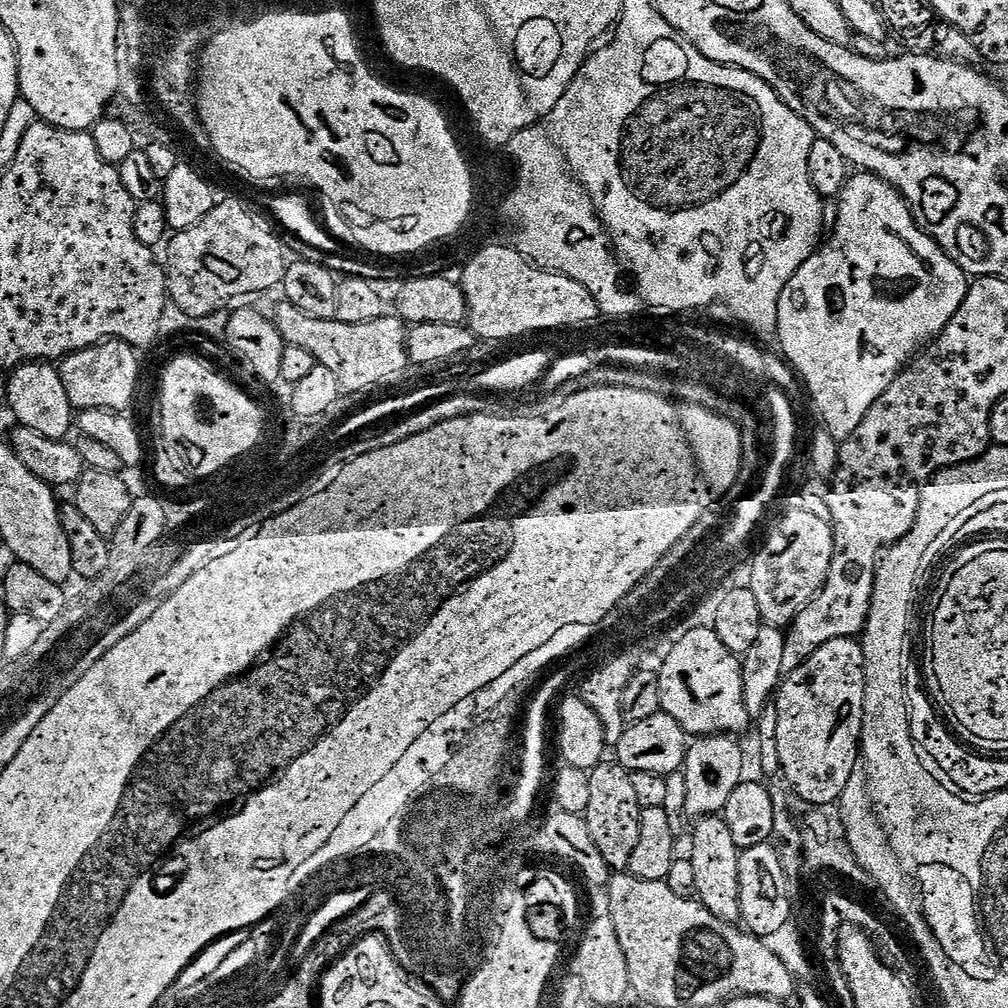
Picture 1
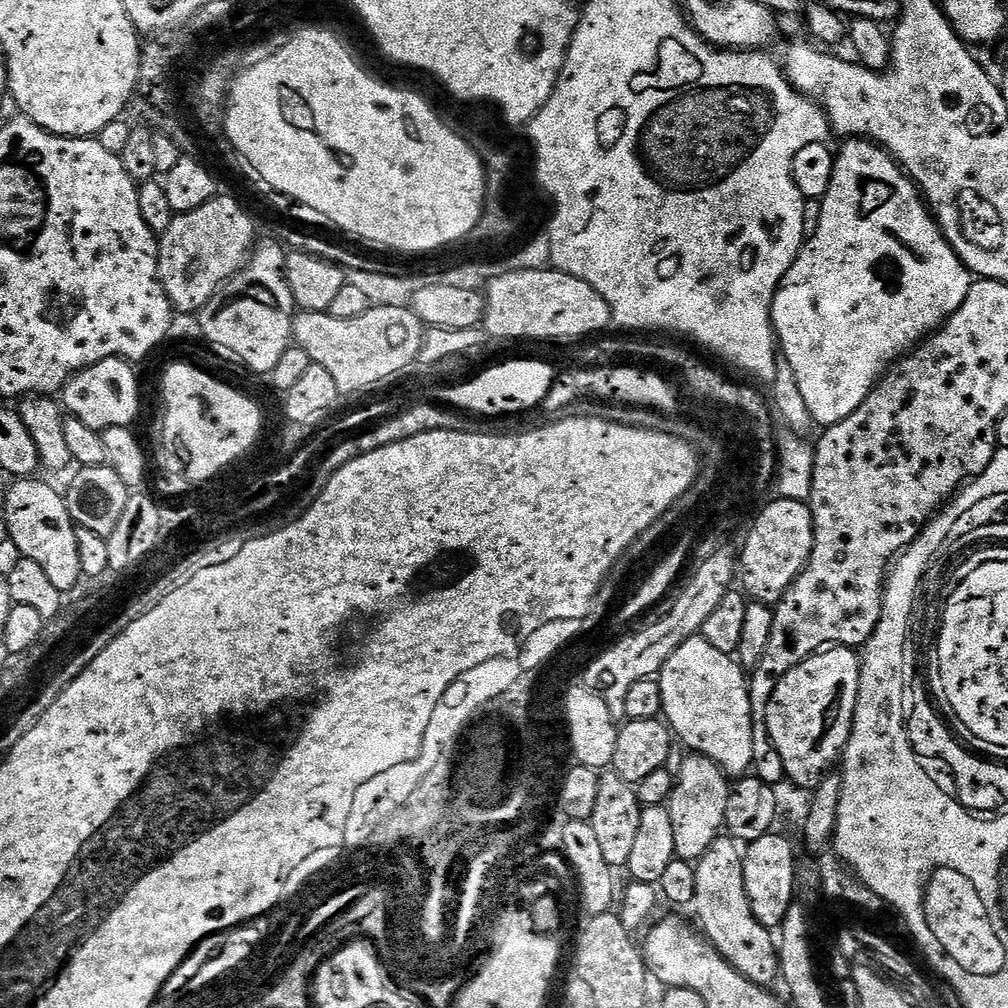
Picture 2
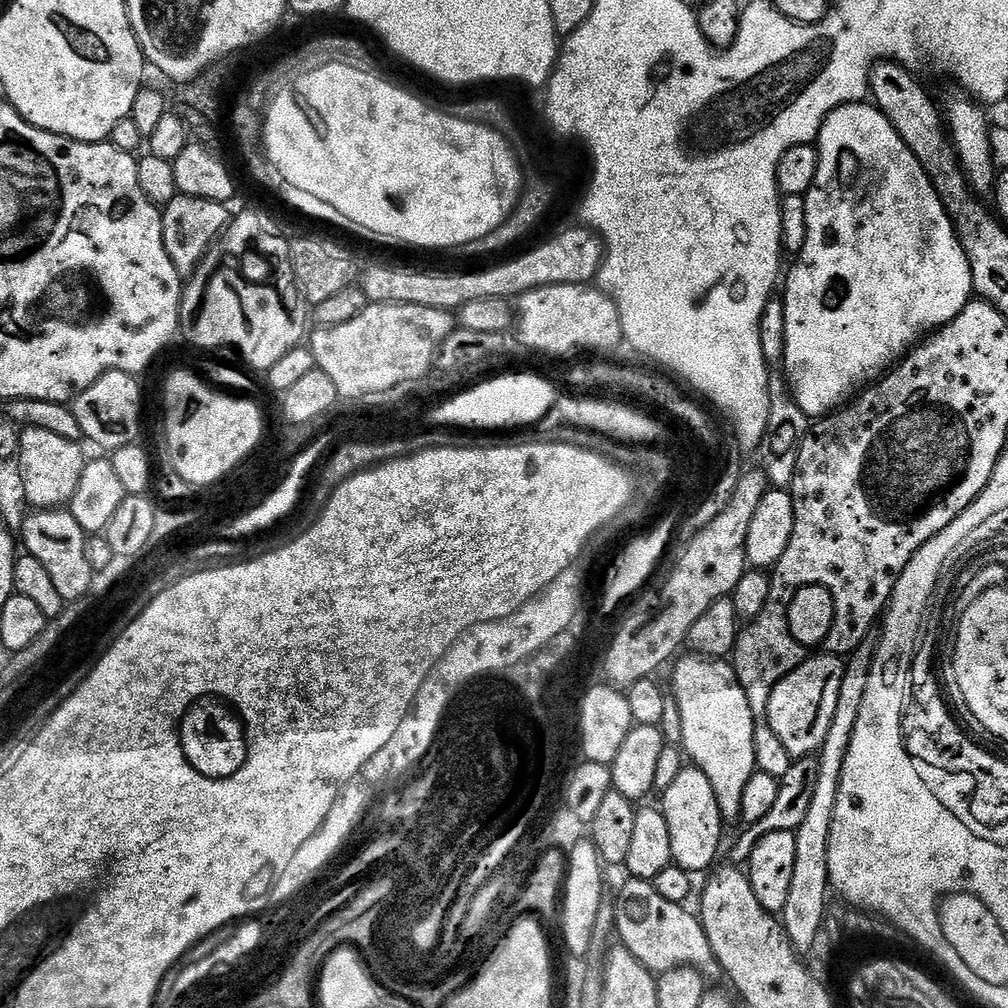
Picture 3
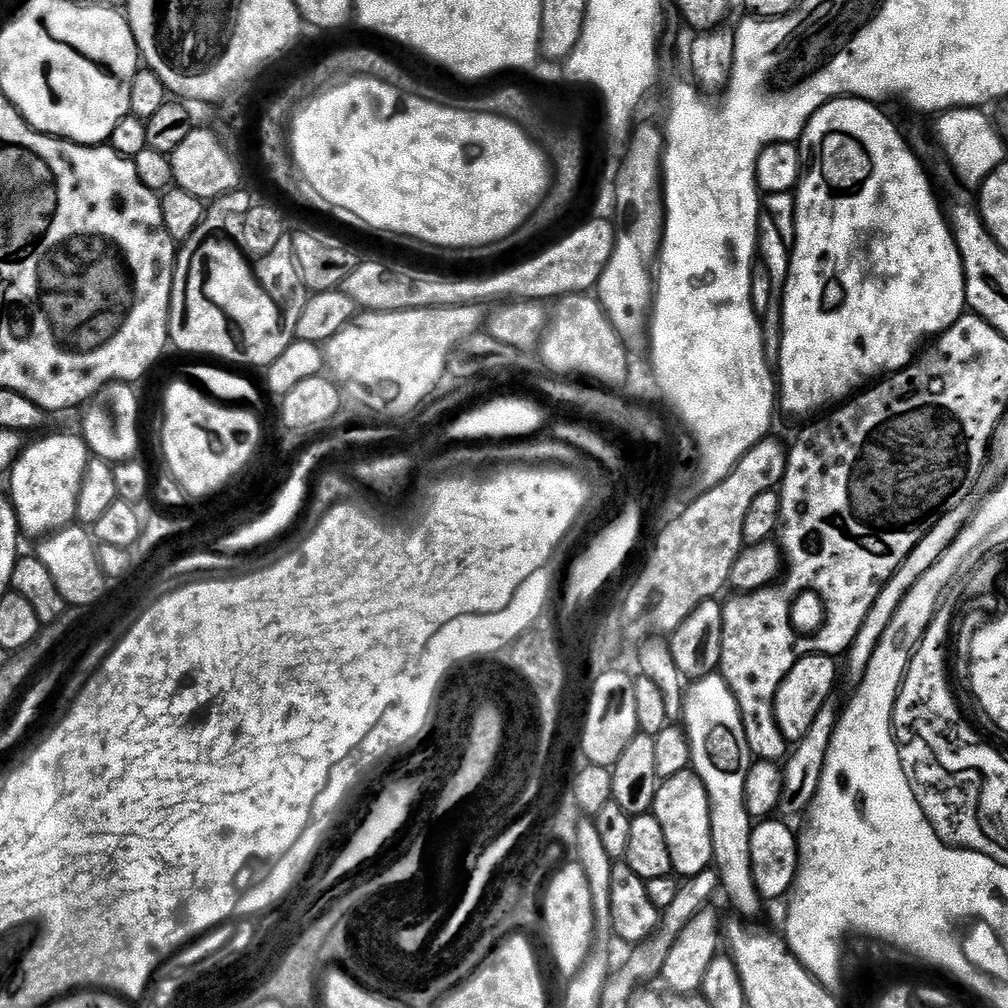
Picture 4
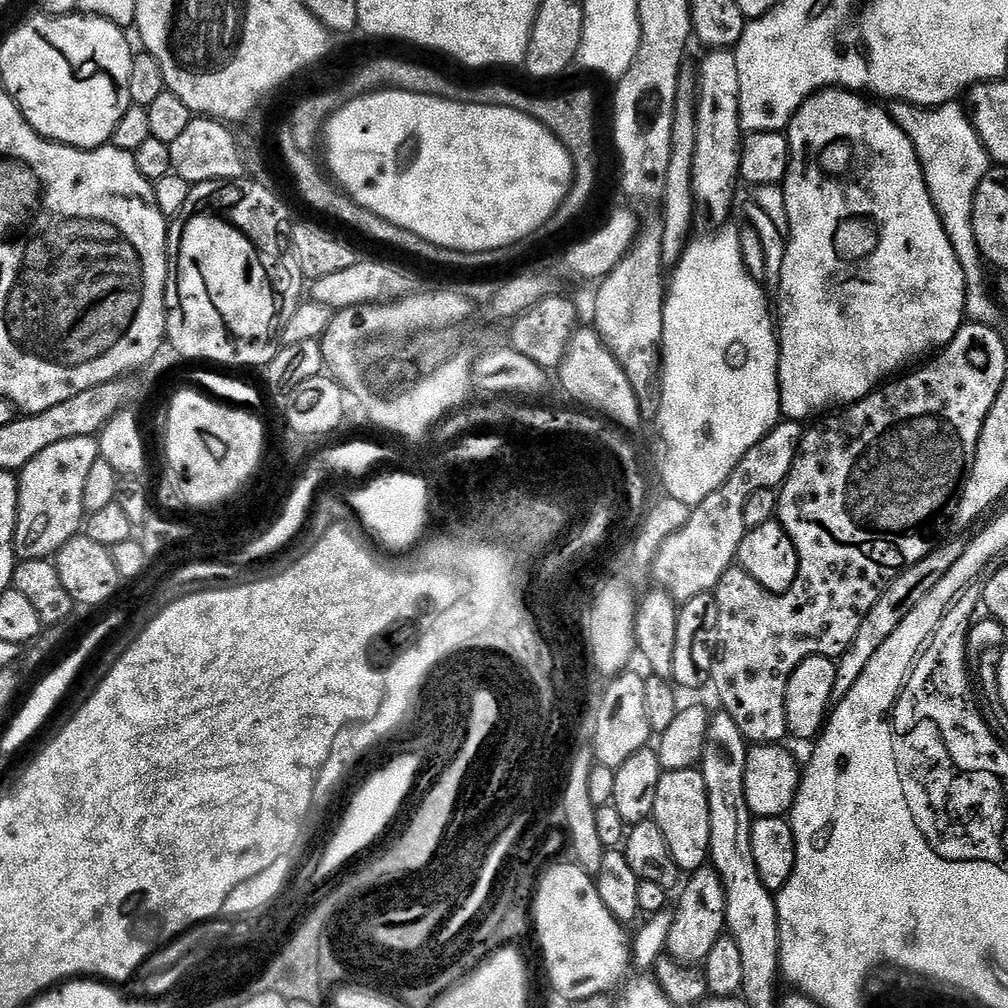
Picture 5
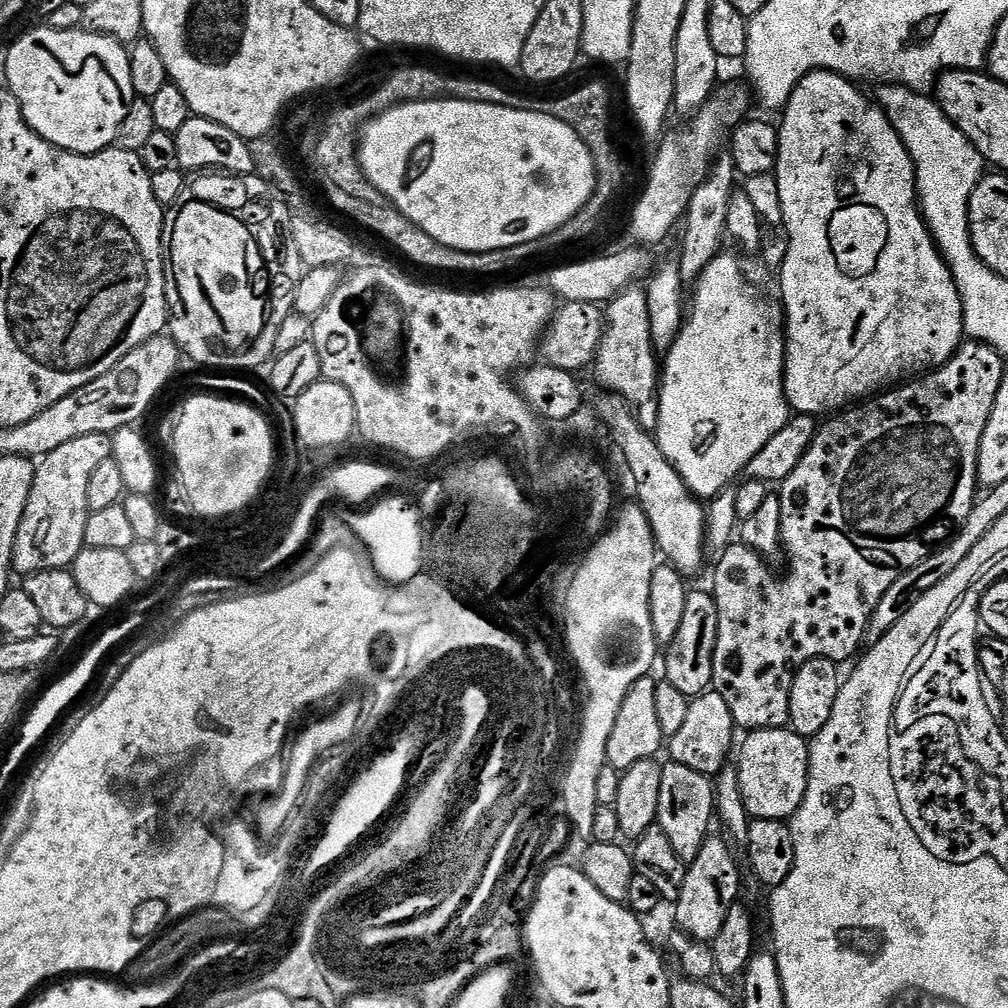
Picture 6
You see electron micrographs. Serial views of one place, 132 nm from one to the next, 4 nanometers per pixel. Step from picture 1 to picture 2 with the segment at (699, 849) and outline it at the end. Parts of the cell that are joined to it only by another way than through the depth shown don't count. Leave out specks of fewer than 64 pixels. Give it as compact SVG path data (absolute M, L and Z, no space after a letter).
M721 834L712 843L710 850L701 860L695 861L696 873L698 874L698 894L694 911L700 919L699 931L709 944L713 944L716 952L723 960L728 961L733 968L739 970L750 982L761 986L772 986L777 983L780 976L780 958L778 955L778 944L773 933L758 918L754 916L754 910L750 906L750 898L746 894L746 882L744 881L744 854L741 845L727 834Z

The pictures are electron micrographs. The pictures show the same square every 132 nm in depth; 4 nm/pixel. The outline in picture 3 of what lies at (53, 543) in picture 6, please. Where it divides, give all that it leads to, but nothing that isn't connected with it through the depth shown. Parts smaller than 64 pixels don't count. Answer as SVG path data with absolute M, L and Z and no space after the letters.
M25 427L20 434L18 459L25 476L27 503L36 510L60 510L78 490L78 478L86 463L86 455L77 442L59 437L48 429Z

